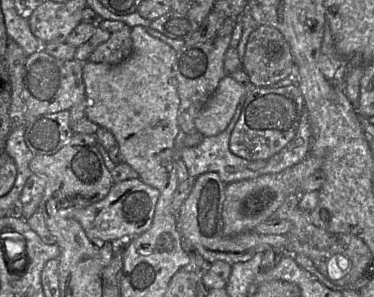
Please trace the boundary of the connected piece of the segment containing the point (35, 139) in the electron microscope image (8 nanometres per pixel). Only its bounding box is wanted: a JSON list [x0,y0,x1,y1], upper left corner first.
[25,110,73,155]

